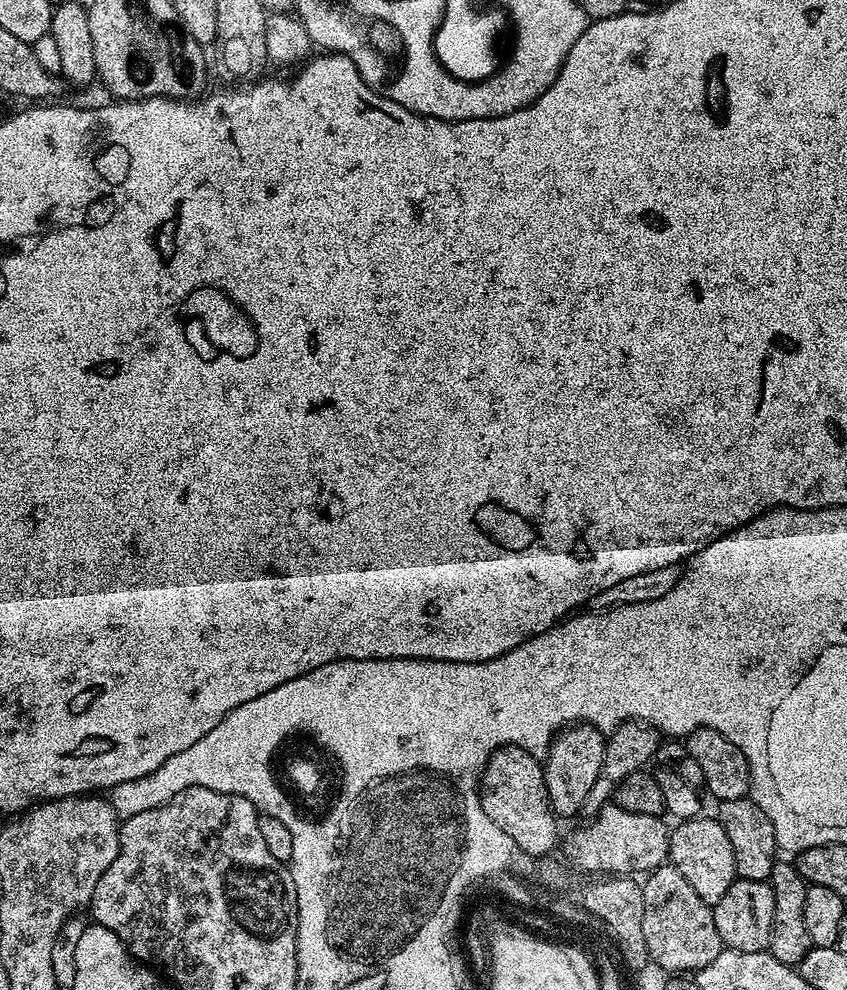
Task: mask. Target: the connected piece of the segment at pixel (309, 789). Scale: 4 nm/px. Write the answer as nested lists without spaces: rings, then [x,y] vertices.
[[[303,729],[284,731],[277,740],[276,753],[272,756],[273,782],[277,783],[277,792],[287,809],[291,809],[290,818],[316,822],[328,814],[336,804],[341,803],[342,765],[341,755],[329,748],[325,739],[315,737]]]

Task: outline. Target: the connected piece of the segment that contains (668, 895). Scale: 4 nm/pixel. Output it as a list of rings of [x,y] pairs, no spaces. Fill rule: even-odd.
[[[665,862],[661,868],[647,873],[642,884],[642,934],[646,934],[646,950],[649,961],[653,965],[672,972],[668,974],[694,974],[702,966],[714,962],[722,951],[718,926],[714,926],[713,905],[698,898],[694,886],[682,878],[682,870],[678,870],[671,862]]]

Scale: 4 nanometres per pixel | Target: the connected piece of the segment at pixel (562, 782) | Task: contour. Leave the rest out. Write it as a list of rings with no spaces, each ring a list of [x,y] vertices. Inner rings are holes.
[[[590,724],[569,726],[556,733],[552,745],[543,757],[548,800],[557,817],[580,816],[586,794],[594,787],[604,761],[605,733]]]

